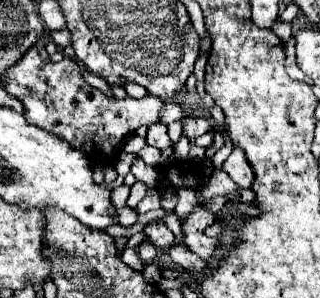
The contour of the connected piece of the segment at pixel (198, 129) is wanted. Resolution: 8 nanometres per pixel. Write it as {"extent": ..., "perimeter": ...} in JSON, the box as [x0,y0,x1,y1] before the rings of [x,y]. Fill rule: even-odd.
{"extent":[182,117,214,139],"perimeter":[[[188,117],[188,119],[182,119],[182,133],[188,137],[188,139],[196,139],[204,133],[212,133],[214,131],[214,125],[210,119],[204,119],[204,117]]]}

